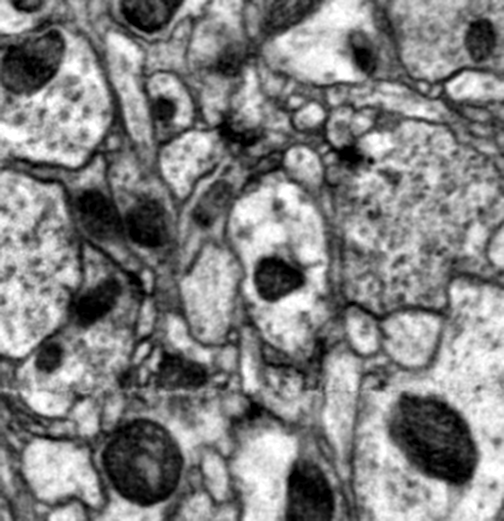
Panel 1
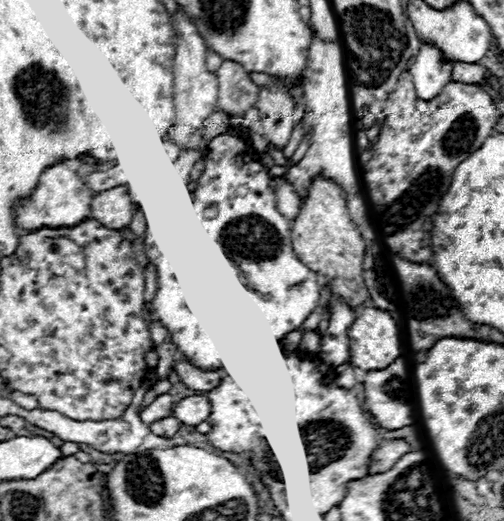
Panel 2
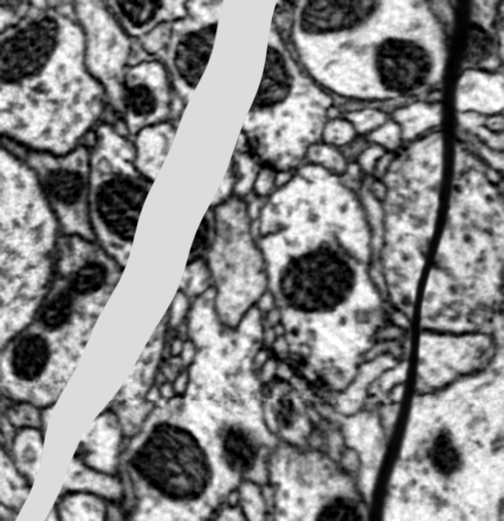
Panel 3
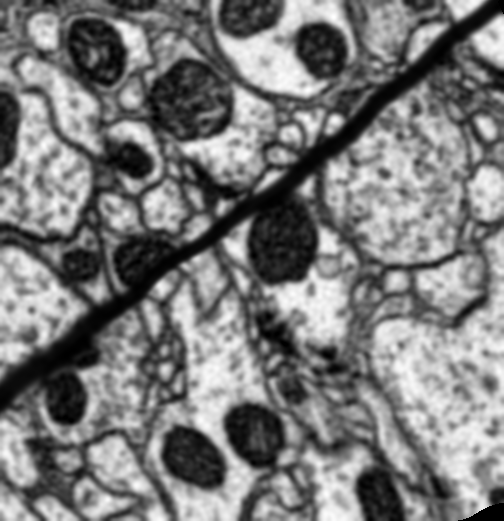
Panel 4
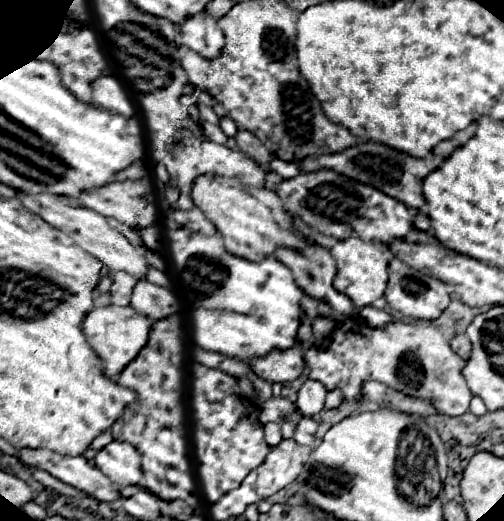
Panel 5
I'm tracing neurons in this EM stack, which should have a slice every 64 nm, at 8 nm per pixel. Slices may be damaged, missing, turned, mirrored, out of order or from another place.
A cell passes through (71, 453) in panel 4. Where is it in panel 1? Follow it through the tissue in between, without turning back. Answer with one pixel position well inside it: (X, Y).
(65, 430)

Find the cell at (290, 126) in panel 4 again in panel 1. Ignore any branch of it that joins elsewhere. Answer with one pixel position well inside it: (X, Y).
(312, 114)

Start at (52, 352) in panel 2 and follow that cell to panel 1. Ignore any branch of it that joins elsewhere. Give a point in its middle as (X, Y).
(415, 207)

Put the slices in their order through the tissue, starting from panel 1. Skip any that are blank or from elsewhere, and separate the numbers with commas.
1, 5, 2, 3, 4

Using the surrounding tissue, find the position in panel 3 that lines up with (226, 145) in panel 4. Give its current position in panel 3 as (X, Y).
(277, 129)

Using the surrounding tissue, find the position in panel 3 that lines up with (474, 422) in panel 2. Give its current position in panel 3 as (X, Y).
(47, 70)

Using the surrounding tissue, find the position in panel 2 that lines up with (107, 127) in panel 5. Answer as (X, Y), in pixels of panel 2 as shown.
(297, 35)

